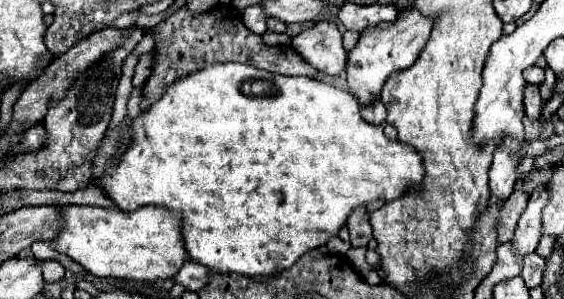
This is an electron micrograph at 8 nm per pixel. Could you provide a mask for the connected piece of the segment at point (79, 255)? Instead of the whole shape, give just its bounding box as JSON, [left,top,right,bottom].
[50,205,186,281]

